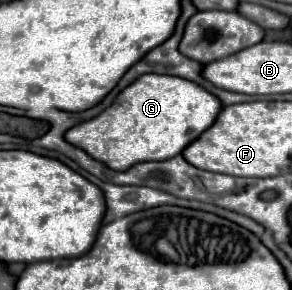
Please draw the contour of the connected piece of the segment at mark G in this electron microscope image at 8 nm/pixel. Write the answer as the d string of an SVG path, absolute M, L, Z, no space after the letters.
M142 75L120 91L114 103L98 117L68 129L64 139L106 167L126 171L142 161L176 157L214 123L220 109L220 99L192 81L170 75Z

